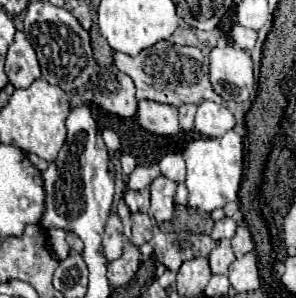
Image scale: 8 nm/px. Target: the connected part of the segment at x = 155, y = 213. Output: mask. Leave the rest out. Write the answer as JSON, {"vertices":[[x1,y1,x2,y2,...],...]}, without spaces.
{"vertices":[[158,176,150,186,149,216,156,218,156,222,168,222,174,214,174,194,176,182]]}

